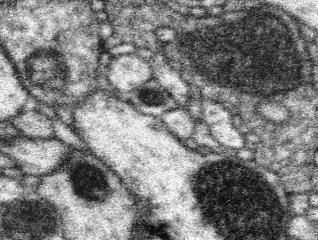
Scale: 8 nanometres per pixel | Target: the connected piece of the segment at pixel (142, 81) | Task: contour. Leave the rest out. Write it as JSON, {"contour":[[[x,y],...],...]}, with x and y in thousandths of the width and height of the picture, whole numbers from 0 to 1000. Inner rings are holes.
{"contour":[[[425,221],[355,238],[340,283],[336,329],[349,363],[393,421],[409,413],[418,383],[481,329],[472,258]]]}

